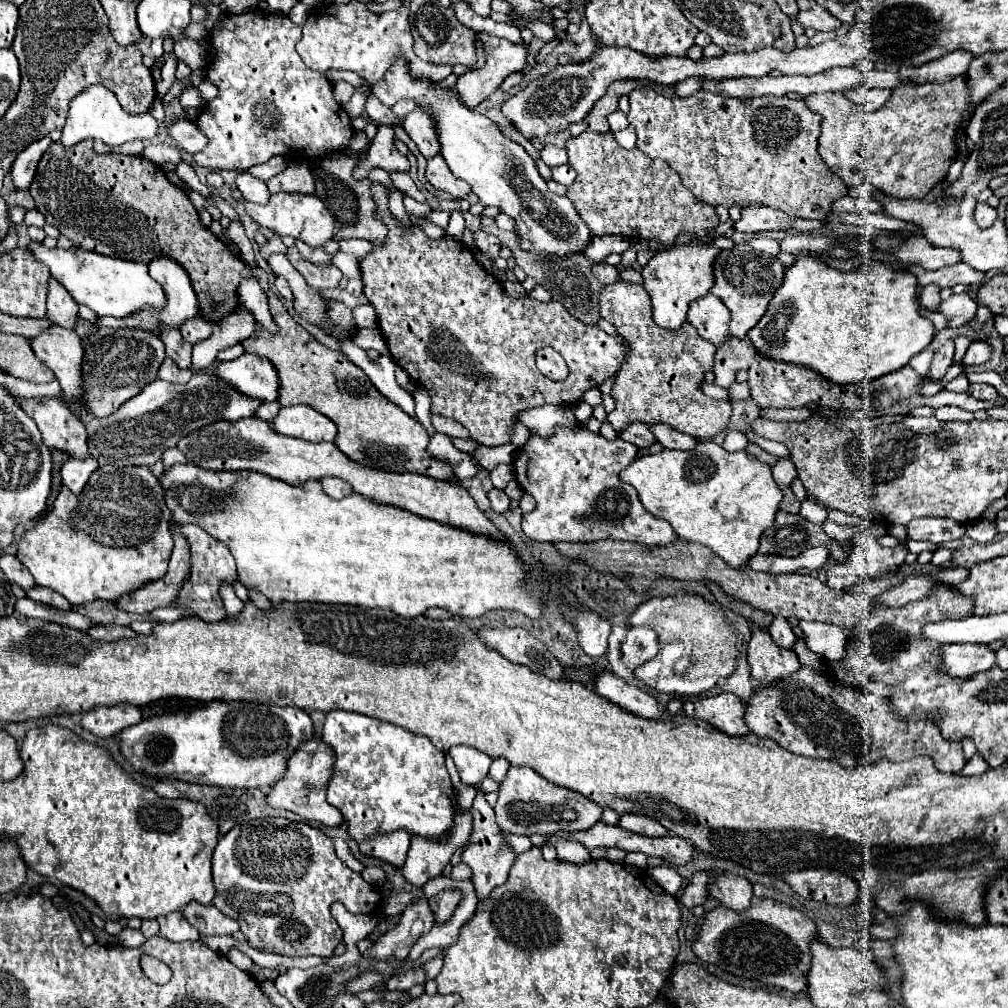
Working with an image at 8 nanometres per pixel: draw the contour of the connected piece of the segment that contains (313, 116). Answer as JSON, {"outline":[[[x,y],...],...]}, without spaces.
{"outline":[[[248,10],[244,14],[224,14],[220,26],[212,28],[212,62],[206,64],[206,78],[212,80],[220,94],[200,112],[196,126],[208,138],[204,150],[194,154],[194,162],[212,170],[244,172],[254,164],[264,164],[272,156],[294,156],[294,160],[320,158],[328,152],[346,150],[354,128],[350,116],[332,96],[332,84],[324,72],[310,70],[296,52],[302,28],[286,14]]]}

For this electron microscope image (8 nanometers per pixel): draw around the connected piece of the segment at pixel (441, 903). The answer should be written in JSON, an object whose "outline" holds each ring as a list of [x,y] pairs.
{"outline":[[[444,890],[444,892],[428,898],[428,904],[430,904],[430,910],[432,910],[432,914],[434,914],[436,924],[448,922],[448,918],[450,918],[450,916],[454,914],[454,910],[456,910],[460,898],[462,898],[462,896],[458,894],[458,890]]]}

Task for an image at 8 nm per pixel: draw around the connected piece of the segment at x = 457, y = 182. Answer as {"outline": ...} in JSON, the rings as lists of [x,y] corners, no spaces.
{"outline":[[[436,154],[434,158],[428,160],[426,178],[436,190],[448,192],[454,198],[466,198],[470,194],[470,186],[466,182],[462,182],[460,178],[454,178],[454,174],[446,166],[446,160],[442,158],[442,154]]]}

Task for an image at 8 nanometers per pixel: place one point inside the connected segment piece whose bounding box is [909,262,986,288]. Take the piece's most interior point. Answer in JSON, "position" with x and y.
{"position":[959,273]}

